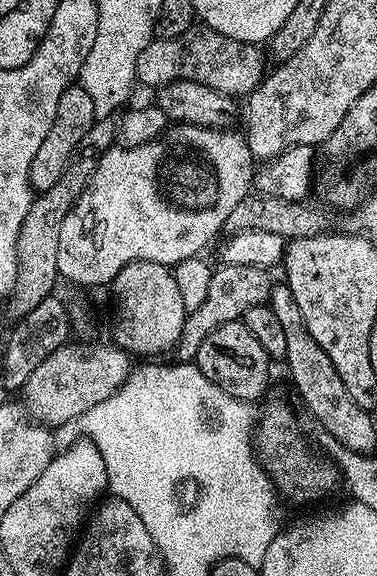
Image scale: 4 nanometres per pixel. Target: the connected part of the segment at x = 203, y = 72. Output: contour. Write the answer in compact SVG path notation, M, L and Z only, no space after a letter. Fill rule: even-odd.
M193 24L186 32L182 32L182 36L174 36L173 38L153 37L152 41L146 44L146 48L142 48L142 52L138 52L136 80L141 87L144 85L152 86L151 88L159 88L171 82L190 80L198 84L206 84L206 88L214 88L223 94L247 96L266 77L264 54L260 50L263 49L255 42L239 42L230 36L222 36L222 32L214 32L206 25Z

